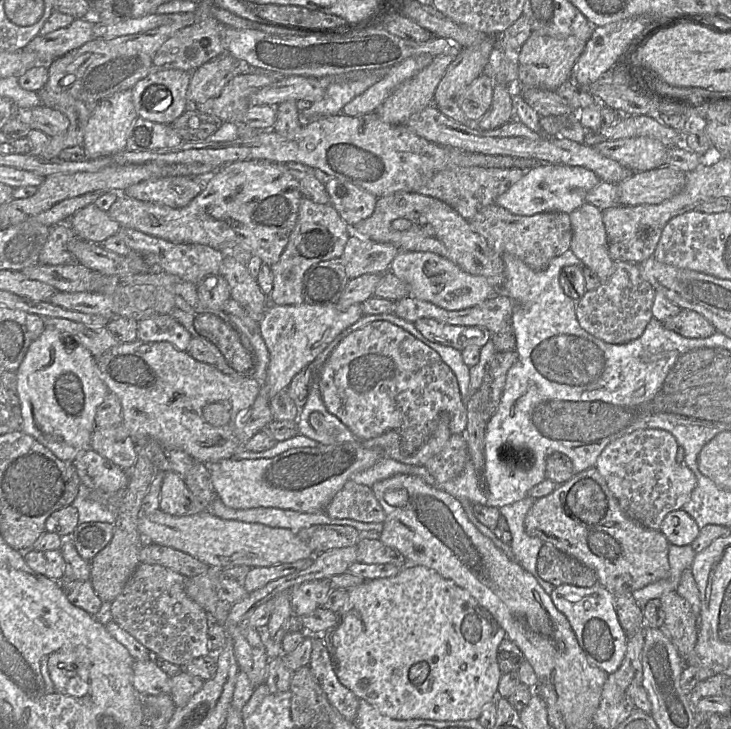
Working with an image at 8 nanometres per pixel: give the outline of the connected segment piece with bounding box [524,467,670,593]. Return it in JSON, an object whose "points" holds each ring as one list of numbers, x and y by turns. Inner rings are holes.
{"points":[[595,467,575,474,568,481,558,485,549,495,536,499,526,515,524,524,530,536,553,545,593,570,597,575,598,584,610,593,632,593,669,576,669,542,666,537,660,530,646,528,628,517]]}

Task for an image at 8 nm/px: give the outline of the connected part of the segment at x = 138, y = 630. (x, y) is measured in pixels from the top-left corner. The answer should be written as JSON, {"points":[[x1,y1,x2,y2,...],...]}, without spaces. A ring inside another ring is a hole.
{"points":[[140,563,110,605,111,621,132,635,152,656,179,666,213,654,208,647,207,636,210,617,188,597,186,578,160,565]]}

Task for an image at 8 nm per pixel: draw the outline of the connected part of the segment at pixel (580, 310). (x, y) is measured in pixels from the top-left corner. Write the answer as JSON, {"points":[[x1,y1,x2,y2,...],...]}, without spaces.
{"points":[[614,262,608,280,595,290,586,291,576,302,576,317,592,336,610,344,624,344,640,337,652,319,654,295,654,288,641,276,637,264]]}

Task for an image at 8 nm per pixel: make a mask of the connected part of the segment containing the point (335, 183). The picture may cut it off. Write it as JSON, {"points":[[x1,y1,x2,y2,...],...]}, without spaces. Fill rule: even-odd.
{"points":[[337,178,325,179,324,186,330,203,349,227,373,213,378,198,370,192]]}

